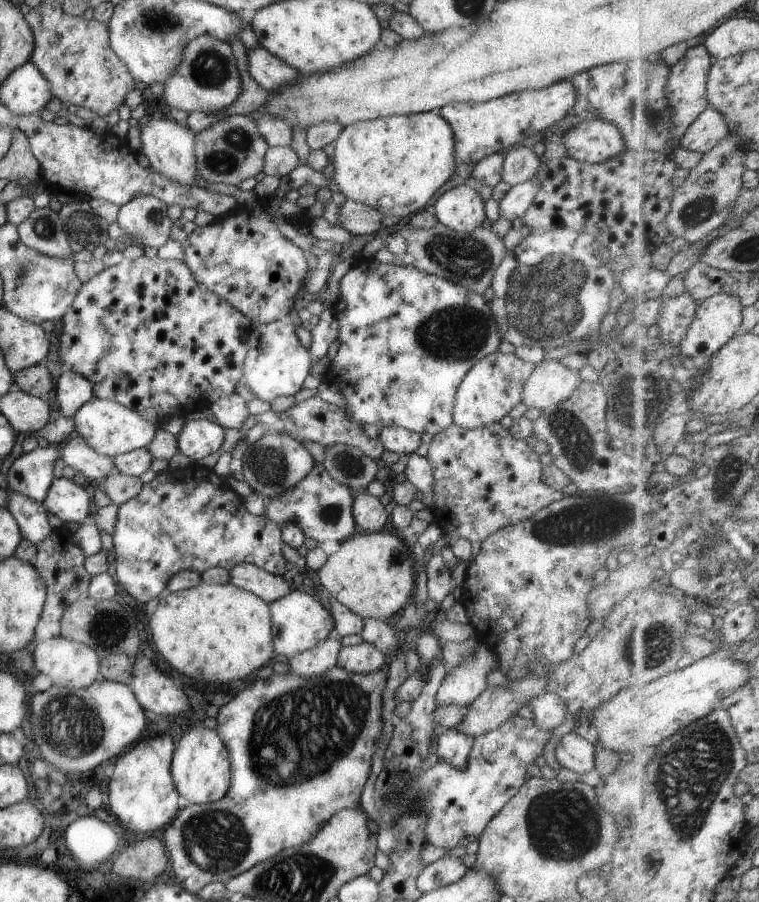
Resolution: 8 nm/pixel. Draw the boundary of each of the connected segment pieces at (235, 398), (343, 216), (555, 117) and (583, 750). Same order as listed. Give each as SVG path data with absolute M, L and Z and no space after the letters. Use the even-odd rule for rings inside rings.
M233 392L210 402L207 406L221 428L241 428L242 422L249 416L245 400Z
M345 199L339 207L339 226L352 234L353 237L362 234L373 234L381 225L382 214L366 204Z
M563 79L544 89L512 92L482 103L451 101L438 109L437 114L451 127L456 162L468 169L484 156L508 150L561 120L571 110L575 97L570 79Z
M571 731L559 738L554 755L561 767L568 768L580 775L594 768L593 746Z

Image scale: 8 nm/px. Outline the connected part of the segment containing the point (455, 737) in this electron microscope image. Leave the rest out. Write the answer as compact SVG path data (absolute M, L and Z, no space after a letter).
M453 727L442 730L435 748L438 760L452 767L464 767L472 747L472 740L468 734L463 734Z

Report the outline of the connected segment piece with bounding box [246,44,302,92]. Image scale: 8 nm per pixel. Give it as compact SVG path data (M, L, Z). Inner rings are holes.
M258 44L246 49L247 70L253 79L268 92L278 91L283 85L294 83L302 77L294 68L269 54Z

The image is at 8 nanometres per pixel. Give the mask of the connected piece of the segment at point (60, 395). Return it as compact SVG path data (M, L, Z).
M62 371L55 382L55 405L62 417L71 417L72 414L84 403L93 397L90 382L80 374L73 371Z

